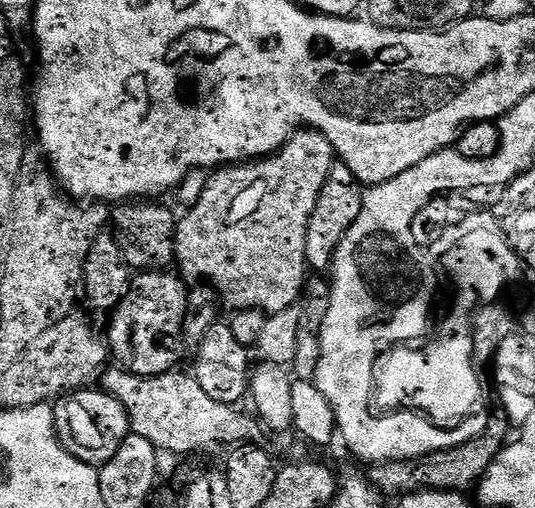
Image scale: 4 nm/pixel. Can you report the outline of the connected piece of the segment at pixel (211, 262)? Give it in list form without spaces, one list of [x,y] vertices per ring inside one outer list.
[[[300,129],[270,157],[216,168],[207,178],[200,202],[178,218],[175,227],[178,272],[188,282],[210,283],[221,295],[222,304],[231,305],[232,310],[260,309],[268,315],[285,312],[304,296],[309,276],[305,235],[321,187],[325,187],[325,179],[329,179],[329,171],[335,164],[337,154],[329,139],[318,129]]]

